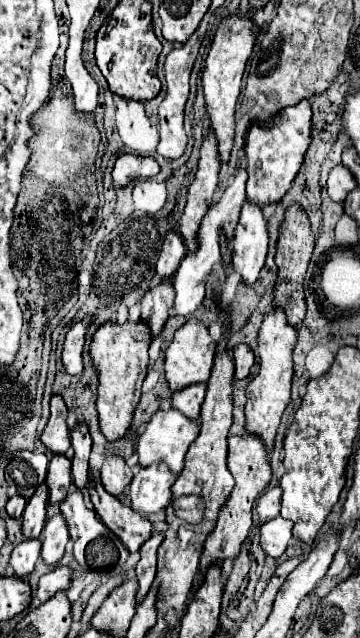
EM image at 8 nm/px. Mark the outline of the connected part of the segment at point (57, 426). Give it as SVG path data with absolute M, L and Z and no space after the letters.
M52 395L50 399L50 419L40 435L42 443L50 447L52 453L66 453L70 447L70 429L66 427L66 403L62 395Z

